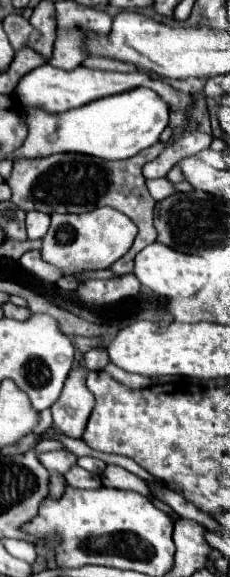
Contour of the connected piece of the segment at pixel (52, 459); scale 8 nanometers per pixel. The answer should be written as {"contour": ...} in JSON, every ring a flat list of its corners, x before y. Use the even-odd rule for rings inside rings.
{"contour":[[59,450,59,452,43,452,39,454,39,462,49,470,49,472,59,472,65,474,75,462,77,456,71,454,69,450]]}

